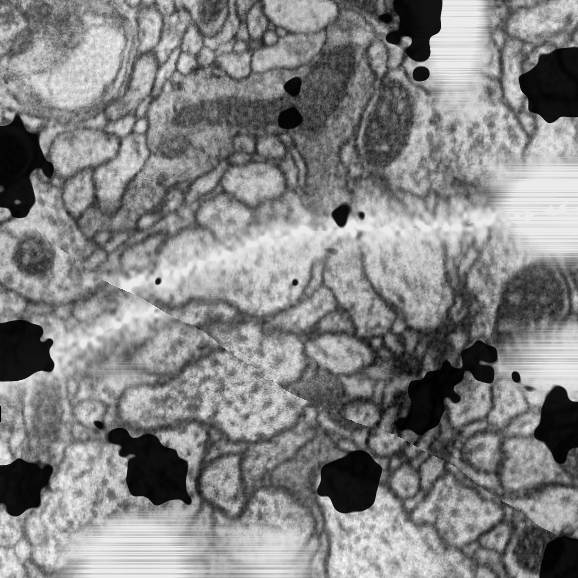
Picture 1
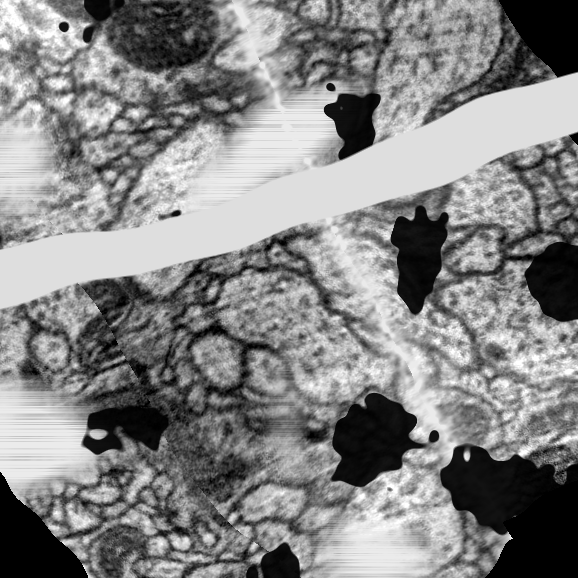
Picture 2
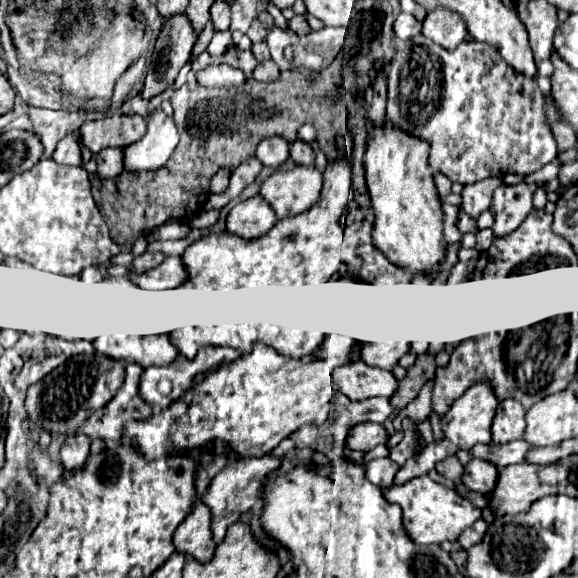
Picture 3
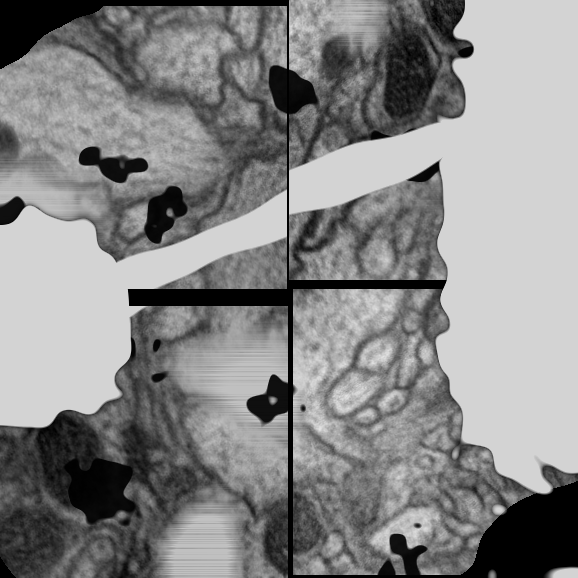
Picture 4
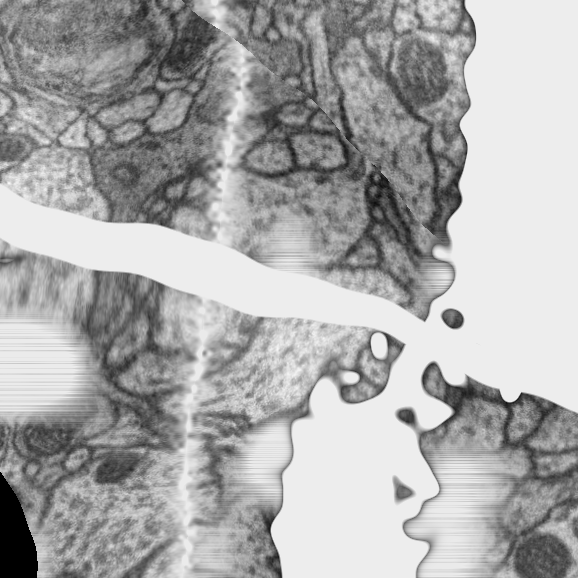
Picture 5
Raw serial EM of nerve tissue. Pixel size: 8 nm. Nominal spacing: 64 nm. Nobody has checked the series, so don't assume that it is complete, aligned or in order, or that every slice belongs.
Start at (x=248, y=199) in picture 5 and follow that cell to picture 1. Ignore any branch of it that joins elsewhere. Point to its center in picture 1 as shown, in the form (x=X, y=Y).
(x=260, y=269)

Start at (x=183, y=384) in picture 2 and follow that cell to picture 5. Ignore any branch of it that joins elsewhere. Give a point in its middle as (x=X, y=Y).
(x=321, y=122)

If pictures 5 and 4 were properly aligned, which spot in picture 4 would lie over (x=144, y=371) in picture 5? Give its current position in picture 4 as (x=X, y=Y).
(x=380, y=212)

